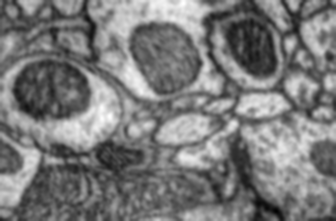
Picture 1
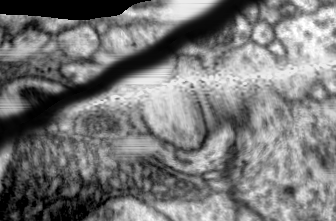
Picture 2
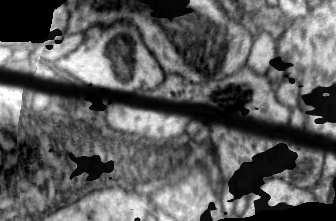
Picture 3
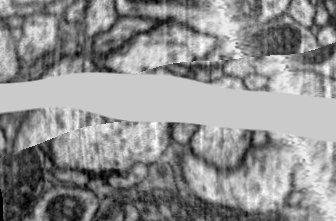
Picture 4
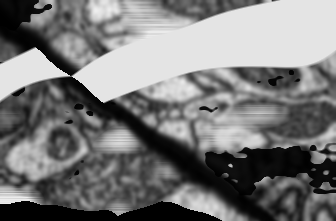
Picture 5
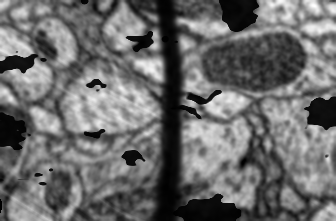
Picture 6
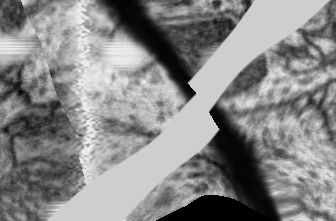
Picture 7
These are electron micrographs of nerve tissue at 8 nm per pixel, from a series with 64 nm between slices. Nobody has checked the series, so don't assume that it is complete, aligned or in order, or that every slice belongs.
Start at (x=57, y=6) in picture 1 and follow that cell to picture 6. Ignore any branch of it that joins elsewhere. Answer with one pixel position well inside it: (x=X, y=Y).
(x=124, y=28)

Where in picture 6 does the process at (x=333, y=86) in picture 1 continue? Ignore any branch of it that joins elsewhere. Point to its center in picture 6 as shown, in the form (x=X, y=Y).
(x=335, y=45)

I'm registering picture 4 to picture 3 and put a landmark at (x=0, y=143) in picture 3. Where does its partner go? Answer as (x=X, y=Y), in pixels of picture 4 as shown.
(x=95, y=188)

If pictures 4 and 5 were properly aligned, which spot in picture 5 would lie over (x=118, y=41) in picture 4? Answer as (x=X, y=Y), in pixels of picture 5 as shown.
(x=115, y=30)

